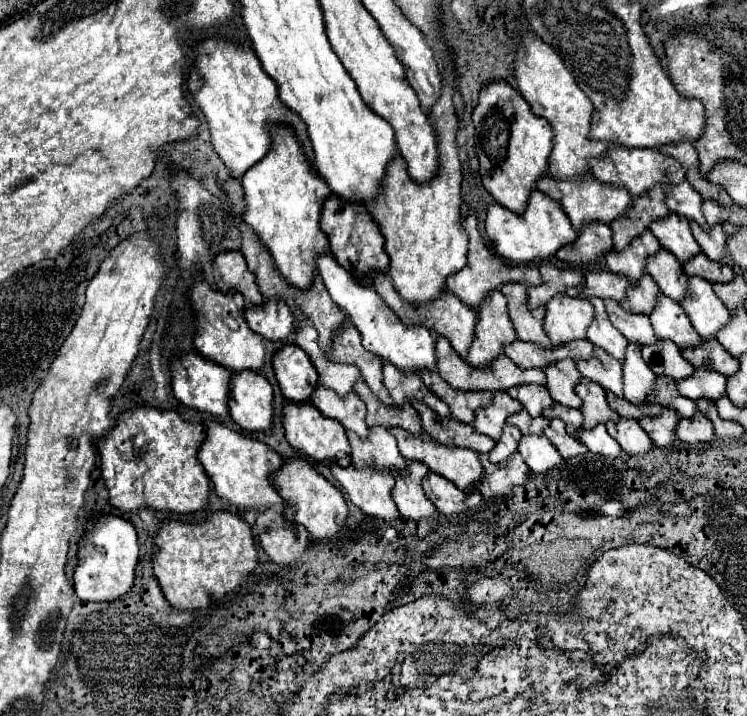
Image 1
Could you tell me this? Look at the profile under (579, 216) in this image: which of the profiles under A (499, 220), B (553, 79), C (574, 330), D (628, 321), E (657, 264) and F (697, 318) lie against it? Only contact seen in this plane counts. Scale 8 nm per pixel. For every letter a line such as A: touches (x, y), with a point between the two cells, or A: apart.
A: touches (561, 208)
B: touches (566, 180)
C: apart
D: apart
E: apart
F: apart

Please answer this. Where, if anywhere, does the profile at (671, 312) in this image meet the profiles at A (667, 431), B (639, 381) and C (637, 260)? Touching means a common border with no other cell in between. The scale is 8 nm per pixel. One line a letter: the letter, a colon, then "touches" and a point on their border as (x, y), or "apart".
A: apart
B: apart
C: apart

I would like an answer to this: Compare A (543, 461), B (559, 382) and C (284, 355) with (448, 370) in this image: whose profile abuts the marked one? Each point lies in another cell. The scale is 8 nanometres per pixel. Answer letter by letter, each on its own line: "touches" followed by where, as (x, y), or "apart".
A: apart
B: touches (545, 377)
C: apart

